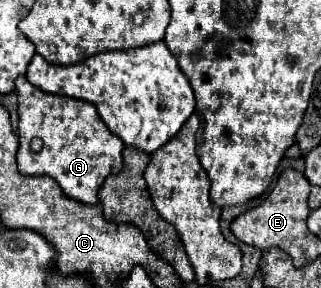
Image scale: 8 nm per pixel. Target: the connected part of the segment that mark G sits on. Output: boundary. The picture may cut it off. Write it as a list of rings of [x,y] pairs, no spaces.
[[[26,76],[16,78],[16,94],[18,94],[18,116],[20,116],[20,124],[18,124],[20,146],[18,146],[16,160],[18,160],[20,174],[28,174],[28,176],[46,174],[60,184],[62,192],[68,198],[74,198],[82,204],[96,204],[98,188],[102,186],[106,176],[122,170],[124,142],[106,128],[106,124],[96,112],[96,106],[92,106],[90,102],[68,98],[68,96],[58,96],[58,94],[48,94],[32,86],[26,80]]]

